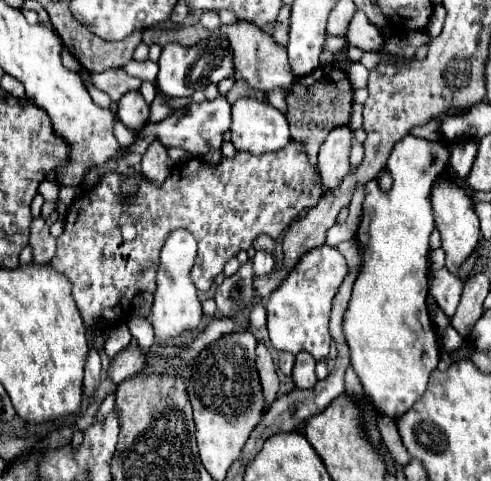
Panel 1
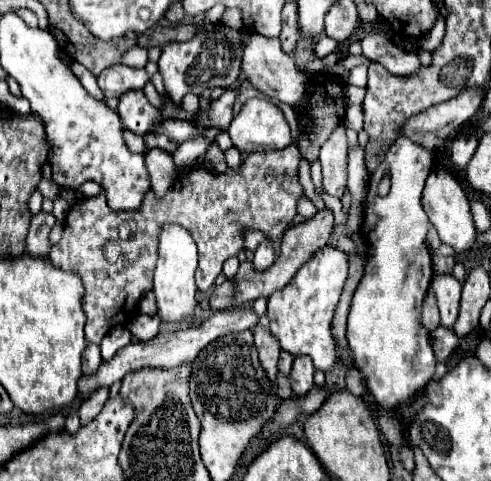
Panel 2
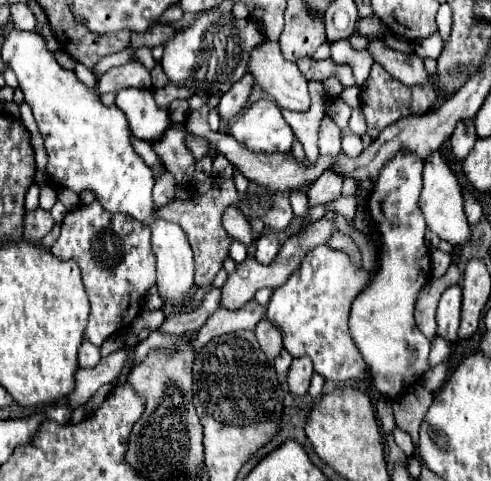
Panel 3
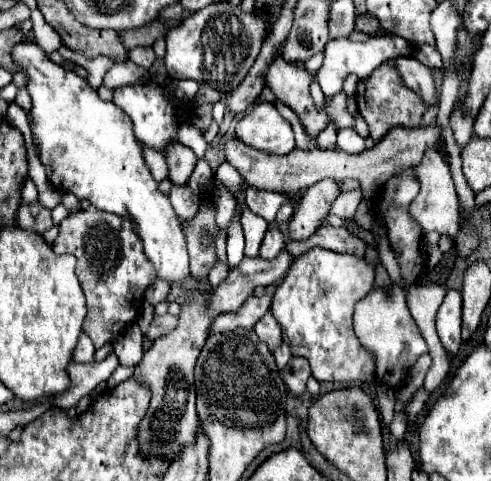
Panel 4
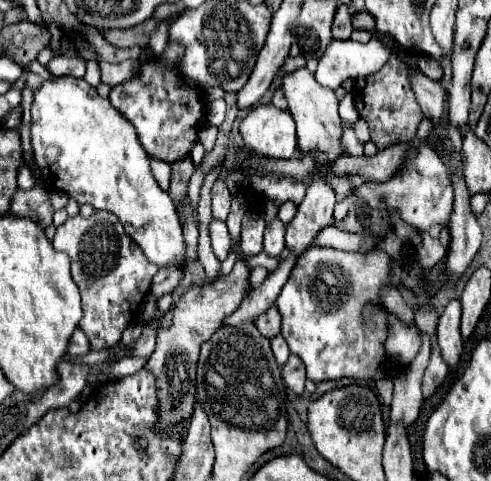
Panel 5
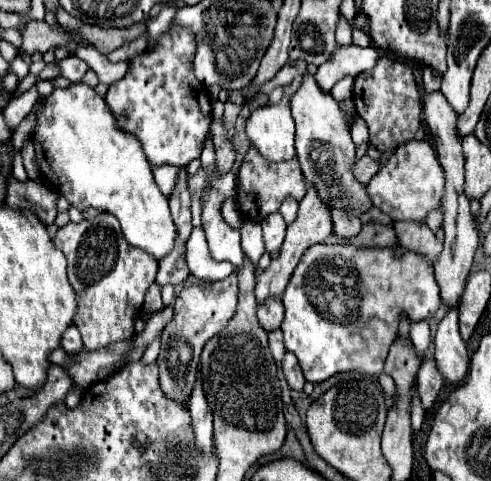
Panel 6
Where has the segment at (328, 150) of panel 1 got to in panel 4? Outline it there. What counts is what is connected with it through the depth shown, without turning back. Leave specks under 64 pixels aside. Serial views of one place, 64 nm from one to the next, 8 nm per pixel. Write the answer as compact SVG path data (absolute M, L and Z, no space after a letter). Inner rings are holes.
M330 124L326 130L320 132L318 148L324 148L324 150L334 150L336 148L336 126ZM320 180L308 188L290 220L288 232L290 240L306 240L310 238L318 226L326 220L332 200L340 194L340 186L336 180Z

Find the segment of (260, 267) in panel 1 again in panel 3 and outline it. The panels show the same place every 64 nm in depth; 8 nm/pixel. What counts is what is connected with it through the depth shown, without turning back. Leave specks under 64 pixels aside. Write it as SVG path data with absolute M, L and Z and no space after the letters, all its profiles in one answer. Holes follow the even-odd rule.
M264 232L258 240L258 250L256 250L256 260L262 264L270 264L274 256L280 250L280 238L276 232Z

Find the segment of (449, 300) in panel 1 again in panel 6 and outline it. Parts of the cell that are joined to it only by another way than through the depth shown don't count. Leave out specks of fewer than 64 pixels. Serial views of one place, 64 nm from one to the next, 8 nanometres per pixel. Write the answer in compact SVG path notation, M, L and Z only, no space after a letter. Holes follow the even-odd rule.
M448 310L436 332L436 368L448 384L464 380L470 358L466 344L458 332L458 310Z

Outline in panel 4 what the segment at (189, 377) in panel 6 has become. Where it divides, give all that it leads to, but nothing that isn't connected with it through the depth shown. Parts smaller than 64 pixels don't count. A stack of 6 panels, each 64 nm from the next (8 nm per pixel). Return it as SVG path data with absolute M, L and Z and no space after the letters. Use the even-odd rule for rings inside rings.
M280 252L274 260L262 258L248 258L244 256L242 262L232 268L222 284L210 288L206 292L198 290L192 298L188 298L180 306L178 326L176 330L160 336L154 346L144 354L144 358L136 364L136 380L142 380L152 390L152 402L148 414L140 422L140 450L148 454L148 450L160 450L164 456L172 456L172 460L180 454L180 450L196 438L198 430L198 414L196 414L196 388L194 388L194 364L196 358L208 338L208 328L212 320L220 312L236 312L244 300L254 292L256 286L268 286L284 278L292 264L292 256L288 252Z

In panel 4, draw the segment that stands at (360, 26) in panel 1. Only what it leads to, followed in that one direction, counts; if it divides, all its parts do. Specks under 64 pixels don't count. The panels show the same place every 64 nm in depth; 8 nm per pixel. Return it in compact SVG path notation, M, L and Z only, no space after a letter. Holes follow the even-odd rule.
M400 56L394 62L396 62L396 66L404 78L404 84L410 90L414 90L416 94L420 94L426 108L438 104L436 82L424 64L420 64L416 58L406 58L406 56Z

